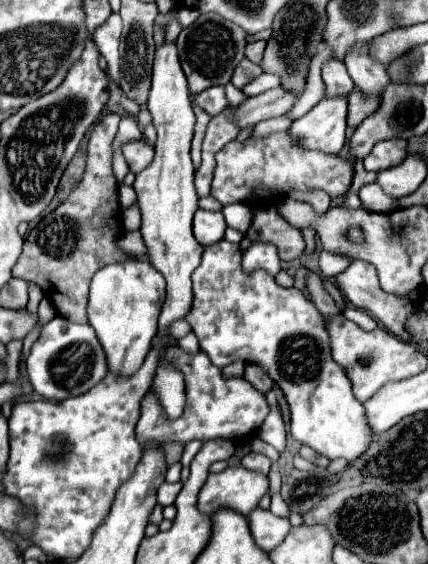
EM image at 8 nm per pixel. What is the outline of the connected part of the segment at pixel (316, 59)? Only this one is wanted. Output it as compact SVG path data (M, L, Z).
M325 47L311 59L311 68L309 68L309 74L307 74L307 88L303 90L303 96L297 100L297 104L293 106L289 116L299 118L307 110L311 110L319 100L325 98L325 88L323 88L323 80L321 80L320 66L322 61L331 58L333 58L332 50L329 47Z

